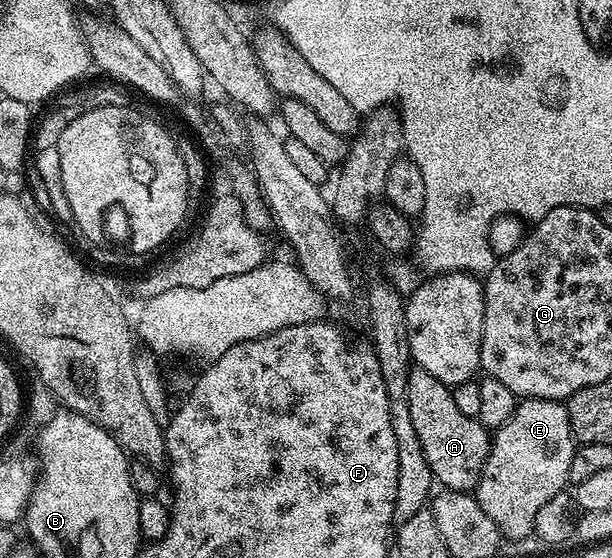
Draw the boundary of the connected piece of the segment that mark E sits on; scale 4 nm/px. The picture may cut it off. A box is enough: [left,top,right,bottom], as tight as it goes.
[488,397,578,497]

